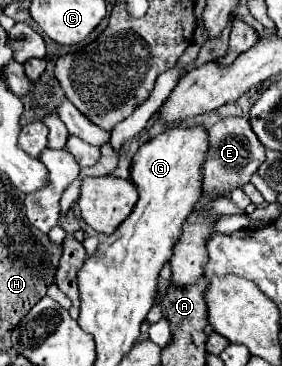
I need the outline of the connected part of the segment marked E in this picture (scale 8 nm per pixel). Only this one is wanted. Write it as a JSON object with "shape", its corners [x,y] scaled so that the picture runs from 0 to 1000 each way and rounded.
{"shape":[[[862,317],[777,328],[741,355],[741,410],[720,443],[720,536],[812,536],[826,514],[848,514],[890,492],[911,459],[940,437],[940,404],[926,399],[911,366],[890,355],[883,328]]]}

